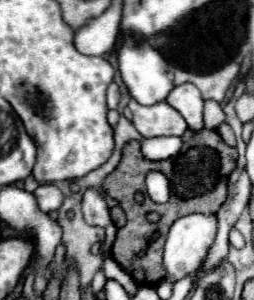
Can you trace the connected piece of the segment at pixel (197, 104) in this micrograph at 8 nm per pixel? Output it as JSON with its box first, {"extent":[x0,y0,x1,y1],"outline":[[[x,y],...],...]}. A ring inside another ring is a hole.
{"extent":[166,84,204,130],"outline":[[[194,84],[176,86],[168,94],[166,102],[184,116],[184,120],[188,122],[188,126],[192,130],[204,128],[204,124],[202,124],[202,96]]]}

